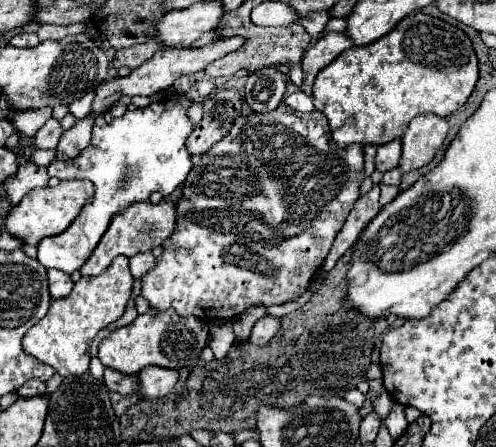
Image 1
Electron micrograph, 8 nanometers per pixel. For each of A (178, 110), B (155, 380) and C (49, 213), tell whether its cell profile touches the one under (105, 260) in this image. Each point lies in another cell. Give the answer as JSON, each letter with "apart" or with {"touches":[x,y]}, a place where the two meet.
{"A":{"touches":[108,226]},"B":"apart","C":"apart"}

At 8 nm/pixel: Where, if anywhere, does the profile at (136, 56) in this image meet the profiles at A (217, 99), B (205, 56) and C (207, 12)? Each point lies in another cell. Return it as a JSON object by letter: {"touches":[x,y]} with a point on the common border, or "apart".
{"A":"apart","B":{"touches":[147,59]},"C":{"touches":[160,41]}}

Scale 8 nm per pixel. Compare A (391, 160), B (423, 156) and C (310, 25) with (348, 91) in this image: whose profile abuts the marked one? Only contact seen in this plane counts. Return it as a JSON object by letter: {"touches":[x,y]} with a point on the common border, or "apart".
{"A":{"touches":[389,141]},"B":{"touches":[422,114]},"C":"apart"}

